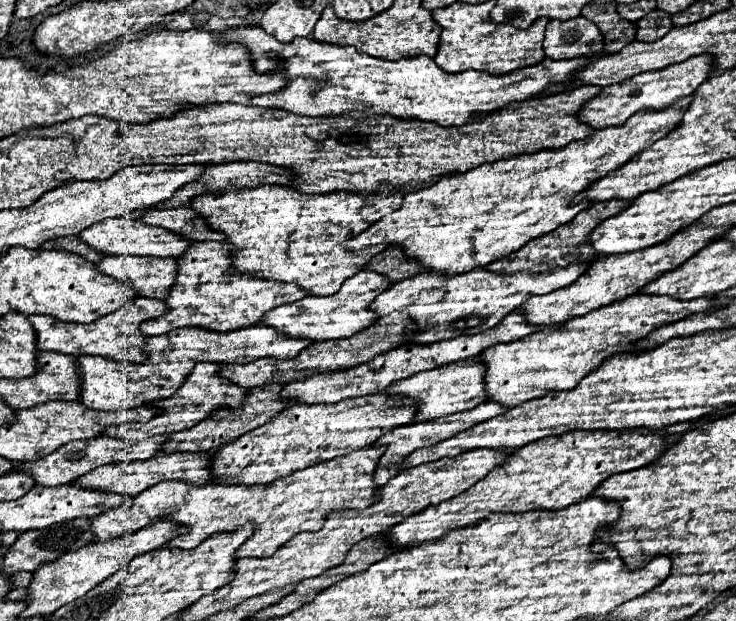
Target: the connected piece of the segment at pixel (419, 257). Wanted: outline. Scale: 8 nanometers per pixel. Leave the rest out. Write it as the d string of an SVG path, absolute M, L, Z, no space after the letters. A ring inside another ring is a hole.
M684 96L662 110L636 112L626 124L596 130L592 136L578 140L578 142L570 142L564 148L540 150L534 154L518 154L512 158L496 160L492 164L482 164L482 166L478 166L470 172L464 172L464 174L444 176L442 180L438 180L430 188L406 194L404 204L398 210L394 210L386 218L378 220L374 226L370 226L366 230L366 234L360 234L358 238L352 238L350 242L346 242L346 246L350 246L352 250L360 250L360 248L366 248L372 244L392 242L396 246L402 246L406 256L412 256L416 262L420 262L428 270L446 272L448 276L470 272L478 266L488 266L490 262L506 258L508 254L516 252L526 242L530 242L538 236L544 236L544 234L556 230L558 226L570 222L578 212L588 208L590 206L588 200L574 204L574 196L588 190L602 176L606 176L612 170L626 164L626 160L630 160L634 154L638 154L640 150L654 144L656 138L670 134L680 124L690 102L692 102L692 96Z

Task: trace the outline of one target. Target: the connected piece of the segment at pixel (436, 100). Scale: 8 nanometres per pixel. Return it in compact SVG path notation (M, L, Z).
M244 26L244 28L230 28L220 34L220 40L224 42L242 42L250 48L252 60L258 72L282 72L290 78L290 84L282 88L280 92L258 96L252 100L254 106L262 108L280 108L292 114L304 114L304 116L350 116L350 118L368 118L374 114L390 114L394 118L404 120L424 120L424 122L436 122L440 126L462 126L464 122L474 122L478 118L484 118L486 114L510 104L528 100L534 96L540 96L548 84L552 82L568 82L576 70L580 70L584 64L598 60L600 56L592 58L574 58L574 60L542 60L536 66L520 68L510 74L494 76L488 72L476 72L466 70L458 74L444 72L436 66L436 62L430 56L416 56L416 58L400 58L400 60L380 60L368 54L356 52L352 46L334 46L334 44L320 44L310 38L298 38L290 44L278 42L274 36L266 34L260 26Z

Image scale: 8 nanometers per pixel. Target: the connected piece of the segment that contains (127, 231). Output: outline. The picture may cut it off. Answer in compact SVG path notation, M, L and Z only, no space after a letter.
M120 216L120 218L106 218L104 222L98 222L90 228L86 228L80 238L92 246L98 252L104 254L132 254L132 256L174 256L180 258L188 246L192 244L188 238L172 232L172 230L164 230L158 226L148 226L140 220L132 220L128 216Z

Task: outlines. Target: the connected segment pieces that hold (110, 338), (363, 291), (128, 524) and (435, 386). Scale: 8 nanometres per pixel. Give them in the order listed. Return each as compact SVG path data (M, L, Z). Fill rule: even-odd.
M136 298L124 308L98 318L96 322L90 324L66 324L60 322L52 316L28 316L32 326L36 328L38 334L38 350L52 350L52 352L62 352L62 354L98 354L106 356L112 360L122 360L122 362L132 362L132 364L142 364L148 360L144 352L144 342L146 336L140 334L140 324L152 318L158 318L168 312L168 306L162 300L152 300L152 298Z
M362 270L358 272L354 278L346 280L342 284L342 288L338 290L338 294L332 296L310 296L310 298L302 298L302 302L294 302L294 306L278 306L278 310L270 310L270 314L266 314L266 326L272 326L276 330L286 332L288 336L294 338L310 338L310 340L334 340L334 338L350 338L354 334L358 334L360 330L372 326L380 316L376 312L370 310L374 298L388 290L392 286L392 282L378 274L378 272L370 272L370 270Z
M370 446L366 450L358 450L354 454L334 458L330 462L320 462L318 466L310 466L286 478L278 478L270 482L270 486L238 486L238 484L214 484L214 482L196 486L184 480L160 482L150 490L138 494L130 510L118 506L116 510L108 510L92 518L92 530L96 540L102 542L114 536L138 532L158 518L170 518L174 522L180 522L182 526L188 526L190 534L178 536L176 540L168 542L168 546L194 548L202 544L202 540L210 538L212 534L224 530L230 532L246 522L254 522L256 530L252 538L248 538L242 544L236 558L272 556L292 536L300 532L320 530L332 512L346 510L346 508L364 510L366 506L374 504L378 492L378 486L374 484L374 470L384 452L386 446L378 446L378 448Z
M478 354L474 358L458 360L434 370L426 370L422 374L414 374L414 378L406 378L406 382L398 382L398 386L390 386L386 394L400 394L400 396L414 398L418 402L418 414L414 422L426 422L446 414L472 410L478 404L486 402L488 394L484 388L484 378L486 378L486 366Z

